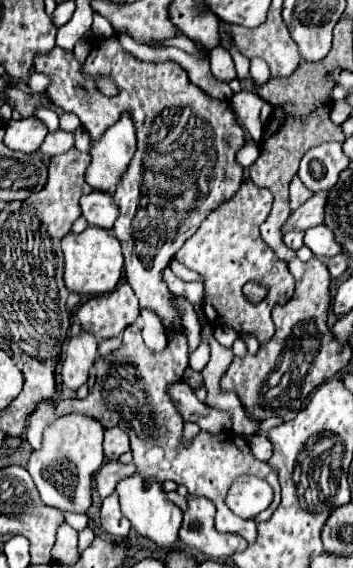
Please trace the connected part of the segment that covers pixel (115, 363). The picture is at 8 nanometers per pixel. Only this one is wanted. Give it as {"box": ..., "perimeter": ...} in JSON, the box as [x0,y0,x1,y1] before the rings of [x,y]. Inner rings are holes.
{"box":[26,319,280,543],"perimeter":[[[138,319],[136,323],[132,323],[132,327],[124,331],[122,341],[122,349],[108,357],[98,357],[96,385],[90,389],[86,399],[64,399],[60,403],[44,401],[36,407],[26,429],[28,443],[32,447],[34,443],[42,443],[44,429],[52,425],[58,417],[64,417],[68,413],[92,415],[94,419],[100,419],[104,427],[120,427],[130,437],[134,465],[144,479],[156,483],[172,479],[174,483],[184,483],[190,495],[204,495],[212,499],[216,505],[216,529],[222,533],[242,535],[248,543],[253,543],[257,537],[257,524],[270,519],[272,511],[278,507],[280,501],[280,485],[276,471],[272,471],[268,463],[258,461],[250,453],[248,441],[240,439],[234,431],[224,431],[220,435],[200,431],[192,447],[180,447],[184,419],[168,399],[166,385],[180,381],[184,369],[188,367],[188,345],[184,333],[172,335],[172,339],[168,339],[168,347],[162,353],[154,353],[142,341],[142,319]],[[144,447],[148,447],[146,453]],[[238,471],[250,471],[254,477],[268,481],[272,489],[276,489],[272,505],[254,519],[242,519],[234,515],[226,505],[226,491],[232,485],[232,481],[238,479]]]}

